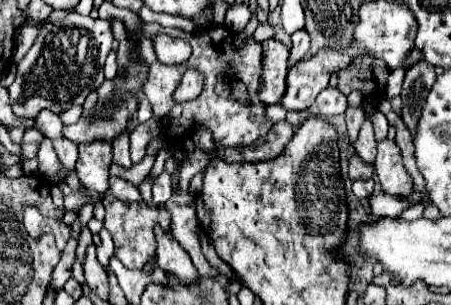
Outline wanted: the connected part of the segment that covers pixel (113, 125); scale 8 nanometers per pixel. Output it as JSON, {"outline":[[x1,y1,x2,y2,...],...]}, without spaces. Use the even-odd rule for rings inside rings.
{"outline":[[131,47,131,61,127,67,125,77,115,77,113,81,103,81,103,85,97,89,99,93,99,101,91,111,83,111,81,119,73,125,63,125,61,135,73,143,85,143,85,141,93,141,93,139,113,139,115,135,123,133,127,127,127,117,137,113,137,99,135,99,135,91,143,89,143,81,145,81,145,67,141,63,137,63,135,59,135,49]]}

